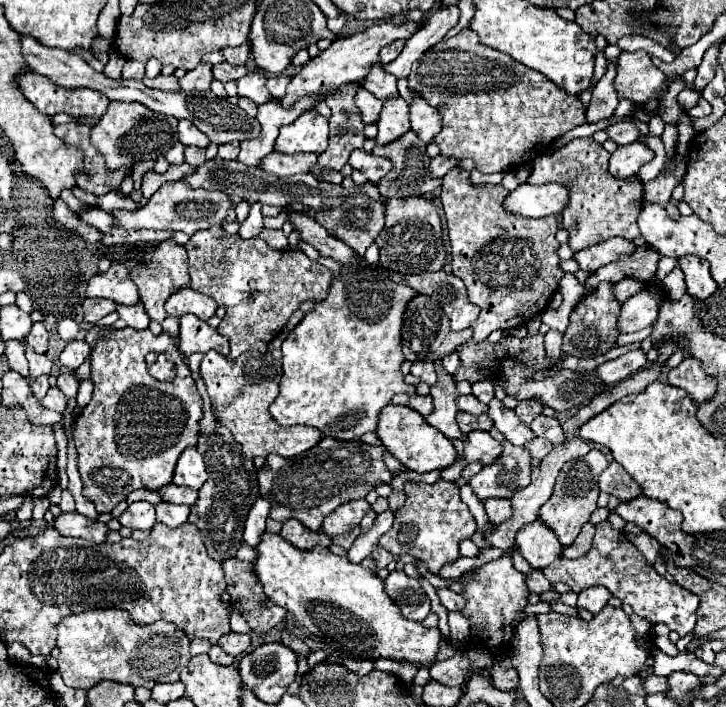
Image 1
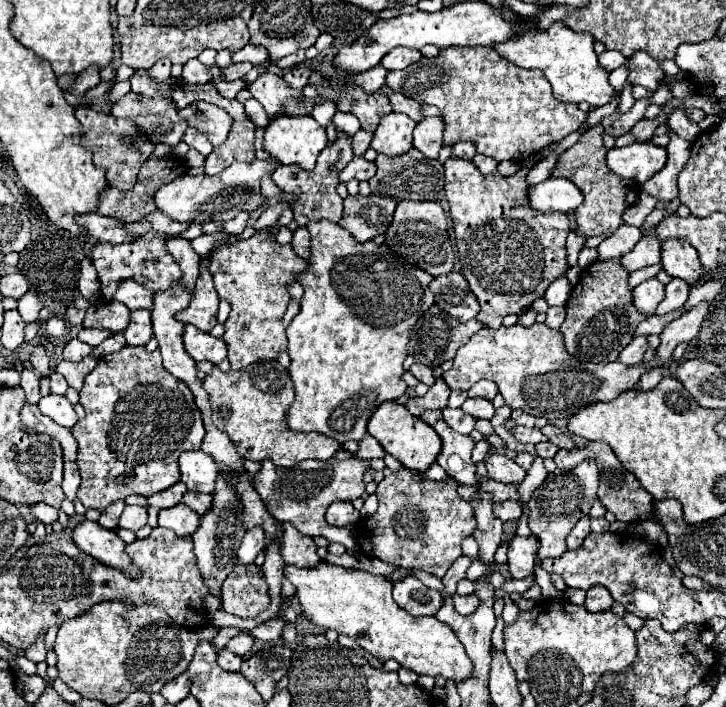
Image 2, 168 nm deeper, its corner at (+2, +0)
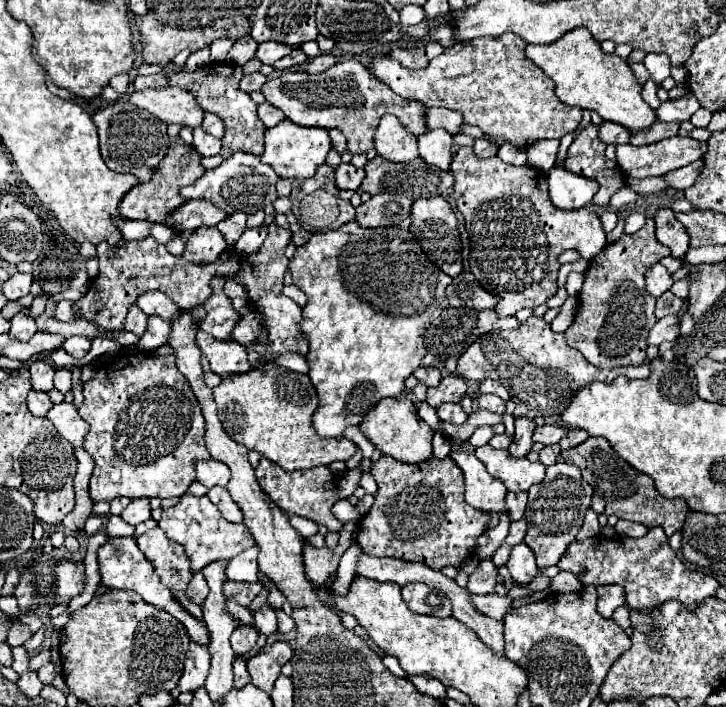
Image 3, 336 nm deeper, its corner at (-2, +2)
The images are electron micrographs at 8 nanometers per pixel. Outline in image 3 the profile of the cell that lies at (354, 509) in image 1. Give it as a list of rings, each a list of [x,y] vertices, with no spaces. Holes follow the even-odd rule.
[[[340,500],[332,506],[332,514],[344,524],[344,522],[356,522],[360,520],[360,512],[356,510],[356,506],[348,500]]]

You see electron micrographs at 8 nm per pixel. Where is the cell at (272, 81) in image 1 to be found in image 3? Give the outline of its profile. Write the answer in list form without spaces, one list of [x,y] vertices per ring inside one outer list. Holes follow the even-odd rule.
[[[320,54],[320,56],[316,56],[316,58],[312,58],[308,62],[306,72],[308,74],[318,74],[318,72],[324,72],[324,70],[332,68],[334,64],[336,64],[336,56],[334,54]]]

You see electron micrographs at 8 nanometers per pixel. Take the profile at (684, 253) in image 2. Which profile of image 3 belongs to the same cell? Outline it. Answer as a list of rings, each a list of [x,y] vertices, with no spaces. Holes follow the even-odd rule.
[[[658,208],[654,222],[656,222],[656,238],[672,250],[672,256],[684,258],[684,252],[688,250],[688,234],[684,226],[676,220],[674,212],[670,208]]]

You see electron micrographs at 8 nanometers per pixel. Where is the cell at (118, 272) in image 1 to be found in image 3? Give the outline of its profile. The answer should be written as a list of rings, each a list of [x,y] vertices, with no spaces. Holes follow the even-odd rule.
[[[150,290],[146,294],[142,294],[136,302],[148,316],[160,316],[162,320],[170,322],[172,318],[180,316],[182,308],[176,306],[166,294],[160,294],[158,290]]]

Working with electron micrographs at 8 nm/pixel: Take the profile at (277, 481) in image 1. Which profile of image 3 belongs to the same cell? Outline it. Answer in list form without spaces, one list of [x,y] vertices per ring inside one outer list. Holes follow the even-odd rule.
[[[262,458],[258,468],[256,468],[256,480],[260,484],[260,488],[268,494],[268,498],[282,508],[284,512],[292,512],[298,514],[302,518],[314,520],[314,522],[322,522],[328,530],[342,530],[342,524],[332,518],[332,504],[338,502],[338,488],[336,488],[336,480],[330,474],[328,466],[316,466],[316,468],[308,468],[308,470],[296,470],[296,472],[284,472],[276,462],[270,462],[268,458]]]

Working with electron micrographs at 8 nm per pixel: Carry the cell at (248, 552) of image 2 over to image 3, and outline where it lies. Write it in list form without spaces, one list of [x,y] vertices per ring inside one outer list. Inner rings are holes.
[[[252,546],[232,558],[226,566],[226,580],[230,582],[258,582],[258,546]]]

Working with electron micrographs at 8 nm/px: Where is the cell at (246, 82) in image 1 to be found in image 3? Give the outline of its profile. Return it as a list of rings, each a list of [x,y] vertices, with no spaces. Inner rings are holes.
[[[344,58],[336,66],[320,74],[306,72],[288,72],[278,78],[270,78],[262,94],[268,104],[280,108],[288,120],[300,126],[320,126],[320,128],[338,128],[346,136],[346,152],[350,154],[366,154],[372,150],[372,138],[376,126],[384,114],[394,114],[402,126],[414,136],[428,132],[424,124],[424,106],[416,100],[406,100],[396,96],[384,82],[380,82],[366,66],[362,66],[354,58]]]

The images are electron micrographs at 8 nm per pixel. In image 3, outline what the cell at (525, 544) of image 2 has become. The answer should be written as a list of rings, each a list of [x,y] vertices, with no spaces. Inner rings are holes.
[[[524,542],[512,548],[506,568],[508,568],[510,576],[514,578],[514,582],[518,582],[518,584],[528,584],[538,574],[536,558],[534,558],[532,550]]]

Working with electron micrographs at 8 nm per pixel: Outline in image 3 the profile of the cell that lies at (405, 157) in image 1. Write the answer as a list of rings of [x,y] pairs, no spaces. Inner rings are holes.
[[[380,156],[372,158],[366,162],[364,166],[364,182],[362,186],[358,188],[358,192],[368,192],[370,196],[376,196],[380,192],[394,192],[394,194],[404,194],[412,200],[418,200],[418,198],[434,198],[434,196],[448,196],[452,186],[454,186],[454,176],[450,172],[444,172],[440,170],[438,172],[432,172],[432,168],[422,160],[422,158],[416,158],[412,162],[388,162]]]

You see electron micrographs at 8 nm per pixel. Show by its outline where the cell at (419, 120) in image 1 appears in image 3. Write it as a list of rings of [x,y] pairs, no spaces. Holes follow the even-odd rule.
[[[428,130],[418,136],[420,158],[440,170],[450,170],[452,162],[452,136],[446,130]]]

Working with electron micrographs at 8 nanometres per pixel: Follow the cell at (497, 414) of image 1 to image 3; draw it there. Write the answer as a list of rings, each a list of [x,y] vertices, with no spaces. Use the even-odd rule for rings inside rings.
[[[544,424],[540,428],[534,430],[534,442],[540,442],[544,446],[548,444],[558,444],[560,438],[564,438],[568,434],[568,428],[564,426],[550,426],[550,424]]]

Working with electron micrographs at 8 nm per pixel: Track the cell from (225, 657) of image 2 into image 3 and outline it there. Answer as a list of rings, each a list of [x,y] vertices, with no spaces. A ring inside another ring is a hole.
[[[238,658],[234,662],[234,688],[244,688],[250,682],[250,674],[246,670],[246,662],[242,658]]]

